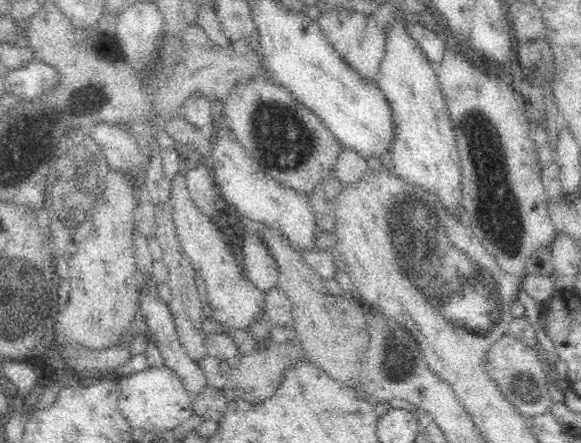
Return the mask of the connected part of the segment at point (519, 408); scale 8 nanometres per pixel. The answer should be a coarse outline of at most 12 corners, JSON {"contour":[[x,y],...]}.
{"contour":[[506,334],[484,371],[516,413],[550,411],[540,353]]}

